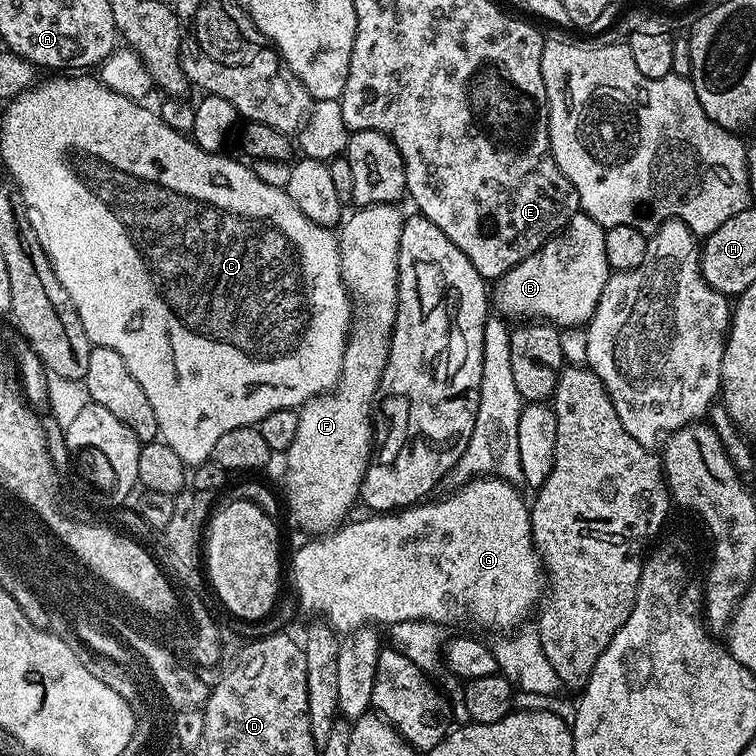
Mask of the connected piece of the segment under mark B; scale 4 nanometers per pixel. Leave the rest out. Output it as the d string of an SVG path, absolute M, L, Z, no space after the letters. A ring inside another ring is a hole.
M575 212L563 230L495 281L495 311L504 318L513 316L516 322L547 322L561 329L587 325L610 275L605 231L585 212Z

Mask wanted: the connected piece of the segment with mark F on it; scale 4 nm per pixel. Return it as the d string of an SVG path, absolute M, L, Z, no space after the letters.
M375 204L374 206L366 206L365 208L357 207L356 212L352 212L343 217L342 223L338 228L338 239L340 241L340 273L344 279L344 284L348 287L349 293L358 301L358 319L353 323L346 342L346 350L342 354L342 370L340 371L340 380L335 388L330 392L325 392L320 396L315 396L313 400L308 400L301 408L298 409L300 417L298 418L298 430L294 430L294 438L290 442L287 452L283 453L282 460L288 467L288 473L284 476L284 484L288 487L288 500L286 496L286 508L292 511L292 516L305 528L306 531L312 532L308 534L325 535L345 521L345 516L352 508L354 502L359 499L362 478L368 468L371 451L374 447L374 424L372 421L372 413L374 410L376 391L380 385L382 378L382 370L388 361L390 354L390 342L392 341L392 331L394 330L394 322L396 321L396 307L398 306L398 278L400 271L398 270L398 246L402 238L402 226L406 219L405 213L399 212L396 204Z

